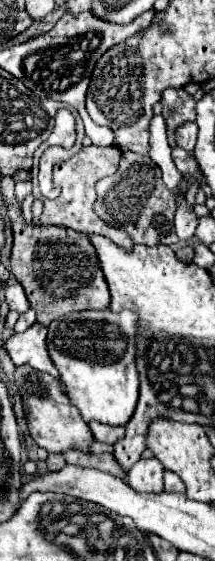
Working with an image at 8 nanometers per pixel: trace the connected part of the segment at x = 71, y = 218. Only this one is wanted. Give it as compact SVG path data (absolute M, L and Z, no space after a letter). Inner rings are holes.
M88 145L78 155L68 159L66 163L60 163L54 171L54 179L62 187L62 193L58 199L54 199L54 201L44 199L44 197L40 197L40 191L34 187L34 197L44 201L44 213L40 217L40 223L42 225L64 225L64 227L70 227L74 231L88 233L88 235L102 235L102 237L108 237L110 241L114 241L118 247L124 247L126 251L130 251L130 247L134 247L134 241L128 237L128 233L106 225L92 209L92 205L96 201L96 191L94 191L96 181L116 173L120 157L122 157L122 153L114 145L110 145L110 147Z

